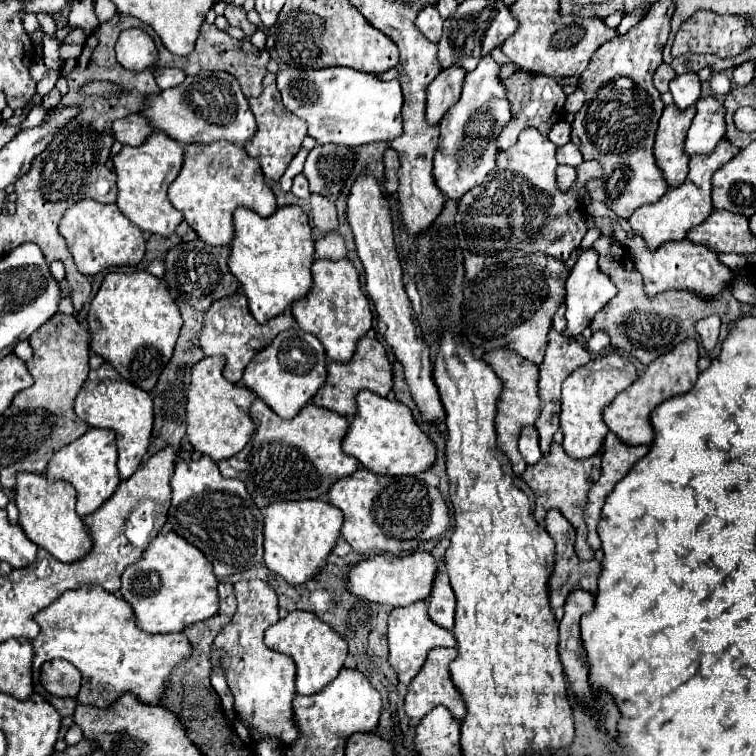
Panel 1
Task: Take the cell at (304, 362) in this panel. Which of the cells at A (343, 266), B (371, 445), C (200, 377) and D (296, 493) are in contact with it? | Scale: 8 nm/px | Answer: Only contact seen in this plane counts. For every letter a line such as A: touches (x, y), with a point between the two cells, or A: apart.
A: touches (316, 337)
B: apart
C: touches (249, 388)
D: touches (277, 413)

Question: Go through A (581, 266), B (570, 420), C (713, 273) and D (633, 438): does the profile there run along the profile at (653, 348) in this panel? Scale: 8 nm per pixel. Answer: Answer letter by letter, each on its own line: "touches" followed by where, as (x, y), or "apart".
A: touches (608, 277)
B: touches (621, 352)
C: touches (661, 291)
D: touches (670, 350)

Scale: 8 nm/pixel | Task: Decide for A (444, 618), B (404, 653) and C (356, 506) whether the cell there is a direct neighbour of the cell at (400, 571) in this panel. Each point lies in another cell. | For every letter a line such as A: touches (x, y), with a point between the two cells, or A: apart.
A: touches (432, 585)
B: touches (410, 604)
C: touches (385, 553)

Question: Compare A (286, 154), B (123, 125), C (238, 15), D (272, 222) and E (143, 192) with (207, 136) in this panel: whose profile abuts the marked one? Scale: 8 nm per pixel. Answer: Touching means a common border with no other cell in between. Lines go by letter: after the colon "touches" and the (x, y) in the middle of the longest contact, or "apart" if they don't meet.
A: touches (256, 122)
B: touches (148, 119)
C: apart
D: apart
E: touches (170, 136)

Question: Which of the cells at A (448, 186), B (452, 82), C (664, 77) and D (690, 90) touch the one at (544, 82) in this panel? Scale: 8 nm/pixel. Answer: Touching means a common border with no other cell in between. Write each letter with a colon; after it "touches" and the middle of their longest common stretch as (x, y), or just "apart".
A: touches (511, 112)
B: apart
C: apart
D: apart

